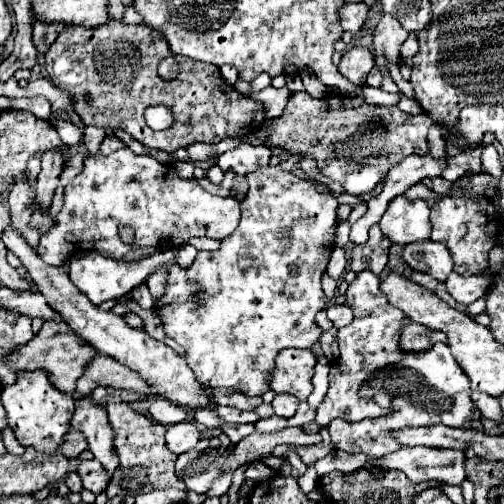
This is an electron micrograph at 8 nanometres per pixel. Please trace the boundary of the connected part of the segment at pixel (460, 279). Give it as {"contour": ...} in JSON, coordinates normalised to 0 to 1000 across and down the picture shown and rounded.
{"contour":[[[895,540],[883,567],[891,575],[891,583],[915,599],[915,603],[935,603],[950,591],[962,591],[966,579],[974,575],[974,552],[966,540],[950,540],[950,544],[907,544]]]}

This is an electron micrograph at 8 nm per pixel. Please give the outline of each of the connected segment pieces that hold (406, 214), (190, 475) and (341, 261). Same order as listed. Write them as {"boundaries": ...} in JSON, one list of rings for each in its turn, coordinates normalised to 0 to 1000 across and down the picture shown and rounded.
{"boundaries":[[[[796,385],[776,397],[768,421],[752,440],[752,452],[780,484],[796,488],[827,476],[851,476],[855,468],[851,409],[839,393],[812,397]]],[[[375,893],[351,909],[351,944],[367,956],[371,972],[411,980],[423,952],[435,944],[450,901],[411,893],[391,905],[391,893]]],[[[663,492],[657,502],[657,520],[651,522],[647,542],[661,552],[677,552],[685,536],[685,496]]]]}

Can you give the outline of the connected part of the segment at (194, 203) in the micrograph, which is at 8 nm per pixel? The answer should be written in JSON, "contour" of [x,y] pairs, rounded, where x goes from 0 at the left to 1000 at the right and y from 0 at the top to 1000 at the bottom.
{"contour":[[[244,294],[244,298],[232,298],[232,302],[224,302],[224,306],[216,306],[216,310],[204,310],[204,306],[188,306],[188,310],[177,310],[173,317],[169,317],[169,329],[165,329],[165,341],[157,345],[157,349],[149,349],[137,365],[133,365],[133,373],[129,373],[129,401],[125,401],[125,413],[121,413],[121,421],[109,429],[109,437],[105,437],[105,448],[93,456],[93,460],[85,460],[81,464],[81,476],[77,476],[77,508],[93,520],[93,524],[101,524],[101,528],[125,528],[125,520],[137,512],[137,484],[145,484],[149,488],[149,496],[188,496],[188,500],[196,500],[196,504],[204,504],[204,508],[212,508],[212,512],[232,512],[232,516],[240,516],[256,496],[260,496],[260,488],[256,484],[244,484],[240,476],[236,476],[236,448],[240,444],[252,444],[252,448],[260,448],[264,456],[268,456],[268,488],[308,488],[308,492],[351,492],[351,488],[359,488],[359,484],[371,484],[371,476],[379,476],[379,472],[387,472],[387,468],[411,468],[411,472],[423,472],[423,476],[442,476],[446,468],[454,468],[454,464],[462,464],[462,456],[470,452],[470,444],[474,444],[474,433],[478,433],[478,425],[474,425],[474,401],[466,397],[466,393],[438,393],[438,389],[423,389],[423,385],[415,385],[415,381],[407,381],[387,357],[363,357],[363,353],[355,353],[351,349],[351,341],[339,333],[339,329],[327,329],[327,325],[319,325],[319,321],[312,321],[308,313],[300,313],[300,310],[272,310],[272,306],[264,306],[256,294]]]}

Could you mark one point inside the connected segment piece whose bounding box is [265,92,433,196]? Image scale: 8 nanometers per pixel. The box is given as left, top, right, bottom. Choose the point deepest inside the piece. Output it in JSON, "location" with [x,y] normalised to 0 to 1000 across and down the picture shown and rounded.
{"location":[702,284]}

